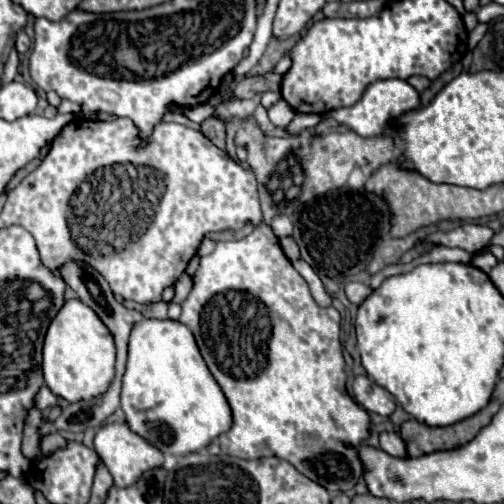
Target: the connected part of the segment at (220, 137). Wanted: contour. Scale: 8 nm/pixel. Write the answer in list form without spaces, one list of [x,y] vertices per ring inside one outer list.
[[[208,118],[200,124],[200,132],[218,148],[224,148],[224,124],[220,120]]]

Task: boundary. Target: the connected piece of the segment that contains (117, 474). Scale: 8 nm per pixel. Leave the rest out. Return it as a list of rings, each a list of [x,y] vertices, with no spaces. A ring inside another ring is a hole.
[[[112,422],[112,424],[102,426],[94,438],[94,450],[98,452],[100,460],[110,470],[114,484],[122,486],[122,488],[134,484],[140,478],[140,474],[144,474],[146,470],[152,470],[152,468],[158,468],[164,464],[162,452],[156,446],[148,444],[148,440],[144,440],[142,436],[132,432],[126,422]]]

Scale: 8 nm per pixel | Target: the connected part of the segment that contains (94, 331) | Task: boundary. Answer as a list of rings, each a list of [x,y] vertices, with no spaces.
[[[66,300],[48,326],[42,348],[42,372],[46,386],[68,402],[90,400],[106,392],[114,378],[116,348],[102,320],[80,300]]]

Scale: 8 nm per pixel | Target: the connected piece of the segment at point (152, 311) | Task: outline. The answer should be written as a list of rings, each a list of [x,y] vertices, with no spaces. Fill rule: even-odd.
[[[158,300],[152,304],[138,304],[136,306],[146,318],[166,318],[166,310],[168,310],[168,302]]]

